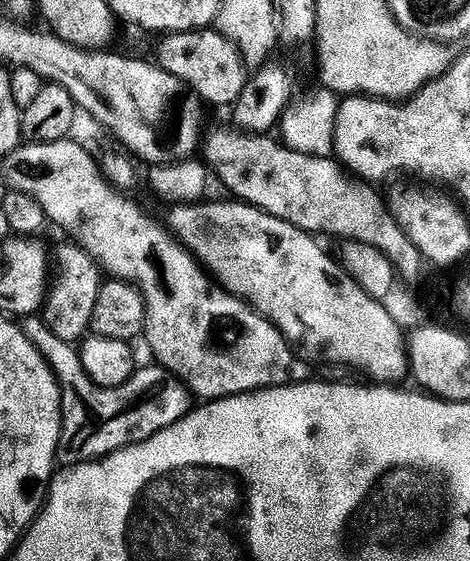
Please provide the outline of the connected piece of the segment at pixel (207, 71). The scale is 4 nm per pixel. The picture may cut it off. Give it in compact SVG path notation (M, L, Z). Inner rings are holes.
M215 29L183 31L165 34L156 53L158 65L183 83L195 98L212 107L231 108L244 92L250 78L250 68L239 49Z

